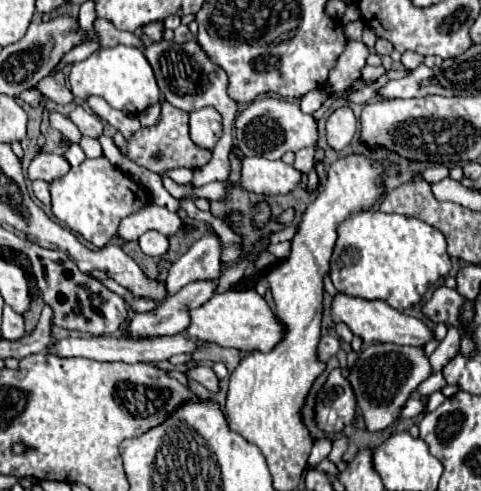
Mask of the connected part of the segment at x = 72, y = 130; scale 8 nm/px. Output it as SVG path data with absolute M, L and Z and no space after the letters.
M46 108L46 112L48 112L50 124L52 124L52 128L54 128L54 130L62 132L62 134L72 142L72 144L78 144L78 142L80 142L82 134L80 134L78 126L76 126L76 124L74 124L66 114L56 112L56 110L48 110L48 108Z

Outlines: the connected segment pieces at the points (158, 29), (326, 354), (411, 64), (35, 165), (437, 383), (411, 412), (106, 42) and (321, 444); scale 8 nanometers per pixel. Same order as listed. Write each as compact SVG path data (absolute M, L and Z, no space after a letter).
M150 22L150 24L146 24L146 26L142 28L142 32L144 32L152 42L160 42L160 40L162 40L162 30L164 30L164 26L162 26L160 22Z
M322 336L320 344L318 344L318 360L320 362L328 362L330 356L334 356L340 350L340 340L334 336Z
M404 52L404 54L402 54L402 64L404 64L404 68L408 68L408 70L418 68L422 62L424 62L424 58L422 58L420 54L416 54L416 52Z
M40 152L28 166L28 178L34 180L44 180L52 182L56 178L62 178L70 170L68 160L62 154L46 154Z
M434 372L432 376L428 376L428 378L418 386L416 392L426 398L426 396L430 396L432 392L438 392L438 390L444 388L444 386L446 386L446 382L442 380L442 374L440 374L440 372Z
M412 396L400 410L400 420L406 420L406 418L416 418L418 414L422 414L426 410L426 400L418 398L418 396Z
M96 18L94 20L94 28L92 28L100 48L110 48L110 46L118 46L118 44L126 44L126 46L140 46L140 38L134 36L132 32L122 32L118 30L110 20L106 18Z
M322 438L322 440L318 440L318 442L314 444L310 456L308 456L308 466L312 468L312 466L320 464L324 458L328 458L330 450L332 450L332 438Z

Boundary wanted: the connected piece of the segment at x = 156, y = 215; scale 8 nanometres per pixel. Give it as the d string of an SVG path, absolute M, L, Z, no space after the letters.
M150 202L122 220L122 224L118 226L118 238L122 238L124 242L138 240L138 236L144 234L146 230L158 230L164 236L172 236L178 232L180 226L182 226L182 218L178 216L178 212L170 212Z

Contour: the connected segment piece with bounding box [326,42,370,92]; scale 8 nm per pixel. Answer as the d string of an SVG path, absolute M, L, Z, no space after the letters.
M348 42L346 50L340 54L336 68L328 74L326 92L342 92L354 80L360 78L360 72L368 58L368 48L364 42Z

